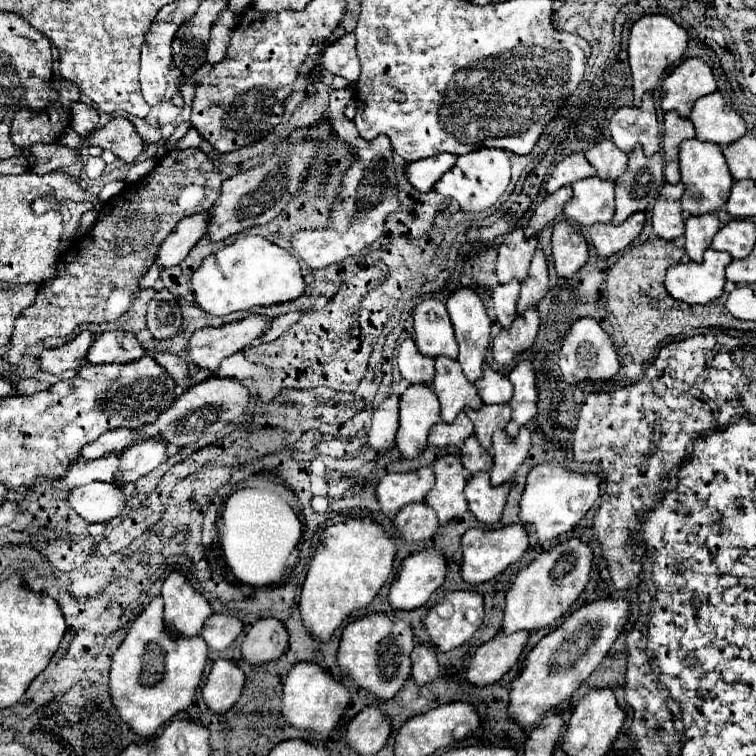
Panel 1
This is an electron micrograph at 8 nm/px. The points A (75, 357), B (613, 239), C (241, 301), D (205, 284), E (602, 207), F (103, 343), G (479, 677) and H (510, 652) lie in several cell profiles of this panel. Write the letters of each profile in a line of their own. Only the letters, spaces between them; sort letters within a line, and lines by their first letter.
A
B
C D
E
F
G H

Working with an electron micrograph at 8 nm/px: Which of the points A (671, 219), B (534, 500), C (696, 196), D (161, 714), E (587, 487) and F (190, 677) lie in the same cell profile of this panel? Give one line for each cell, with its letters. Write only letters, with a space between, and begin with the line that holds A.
A
B E
C
D F

